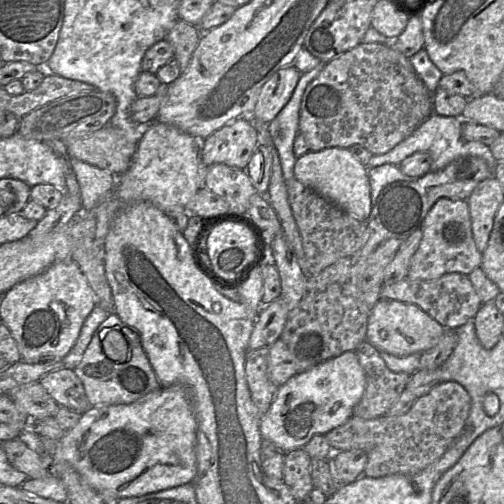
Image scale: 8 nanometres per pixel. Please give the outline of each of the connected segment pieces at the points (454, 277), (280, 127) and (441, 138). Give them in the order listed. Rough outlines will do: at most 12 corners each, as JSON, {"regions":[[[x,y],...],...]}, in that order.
{"regions":[[[468,276],[405,277],[380,298],[417,305],[445,329],[482,305]],[[324,68],[302,73],[288,103],[267,125],[283,177],[294,176],[293,144],[304,91]],[[433,112],[410,136],[367,169],[399,165],[415,152],[439,171],[465,156],[498,161],[480,141],[462,137],[462,118]]]}

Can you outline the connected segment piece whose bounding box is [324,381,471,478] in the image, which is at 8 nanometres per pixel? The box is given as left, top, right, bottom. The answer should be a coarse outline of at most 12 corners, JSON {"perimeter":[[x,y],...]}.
{"perimeter":[[445,381],[405,414],[350,417],[324,436],[363,450],[363,475],[413,475],[460,435],[471,397]]}

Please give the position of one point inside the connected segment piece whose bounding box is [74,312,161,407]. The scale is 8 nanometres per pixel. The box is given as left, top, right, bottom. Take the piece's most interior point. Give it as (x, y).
(106, 382)

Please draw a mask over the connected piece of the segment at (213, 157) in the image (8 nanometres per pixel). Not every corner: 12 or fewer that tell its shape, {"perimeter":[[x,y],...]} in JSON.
{"perimeter":[[240,117],[213,132],[200,152],[203,168],[246,169],[258,131]]}

